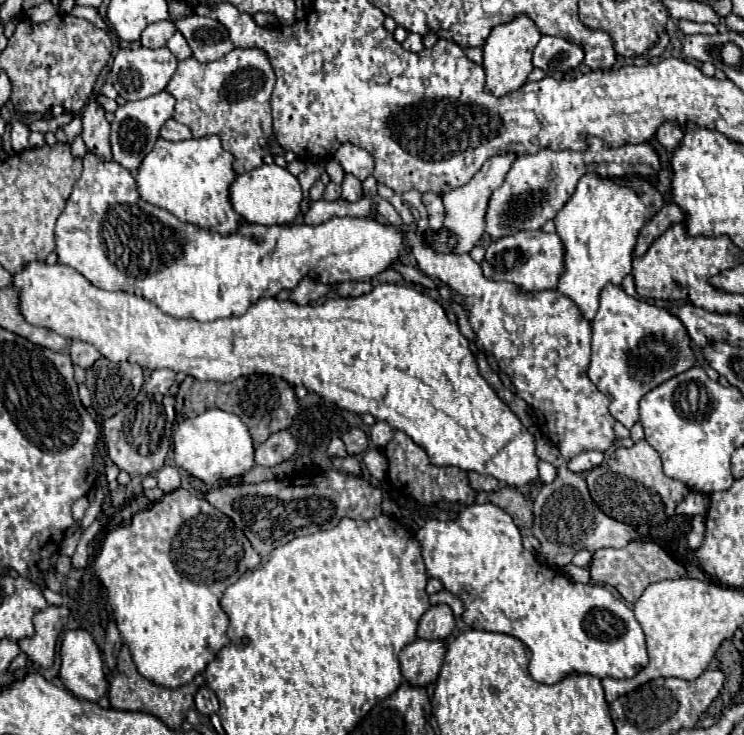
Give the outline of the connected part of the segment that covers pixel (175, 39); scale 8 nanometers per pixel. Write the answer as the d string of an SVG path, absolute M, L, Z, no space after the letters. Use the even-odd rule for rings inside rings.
M179 31L167 41L167 47L169 47L169 51L171 51L177 59L187 59L187 57L191 57L191 49L189 49L187 41L183 39L183 35L181 35Z

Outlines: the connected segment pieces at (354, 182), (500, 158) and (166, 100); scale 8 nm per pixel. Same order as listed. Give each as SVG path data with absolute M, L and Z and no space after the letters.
M345 175L341 187L343 187L343 199L347 199L347 201L359 201L363 197L361 181L353 175Z
M499 153L489 157L483 167L479 169L479 173L463 187L453 189L451 193L443 195L443 205L445 205L445 221L443 225L449 227L457 237L459 237L459 245L453 249L453 253L469 253L477 241L481 239L483 231L485 231L485 213L487 213L487 205L489 205L489 197L491 193L503 185L513 161L515 161L517 153Z
M161 91L157 95L151 95L147 99L139 101L127 101L125 105L119 105L115 111L115 119L111 123L111 149L113 149L113 159L135 173L139 167L139 161L153 149L155 139L159 137L159 129L163 123L173 115L175 107L175 97L169 91Z

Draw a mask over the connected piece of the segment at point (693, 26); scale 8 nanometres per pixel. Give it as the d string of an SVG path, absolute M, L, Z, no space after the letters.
M679 19L679 31L685 33L685 35L695 35L695 33L713 35L713 33L717 33L713 23L693 23L693 21L687 21L687 19Z

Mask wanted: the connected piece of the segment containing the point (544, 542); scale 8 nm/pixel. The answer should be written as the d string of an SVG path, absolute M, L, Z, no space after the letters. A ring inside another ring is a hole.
M541 433L535 435L535 445L537 445L535 449L537 457L541 461L549 461L557 469L555 481L543 485L539 495L533 501L533 515L535 515L533 535L541 543L541 551L537 553L537 557L539 561L543 561L543 565L561 569L569 565L573 555L581 549L595 553L597 549L603 549L603 547L625 547L633 539L649 533L649 525L633 527L633 525L615 521L613 517L607 517L589 497L585 479L567 469L567 461L561 457L559 449L551 445L551 441L547 441Z

